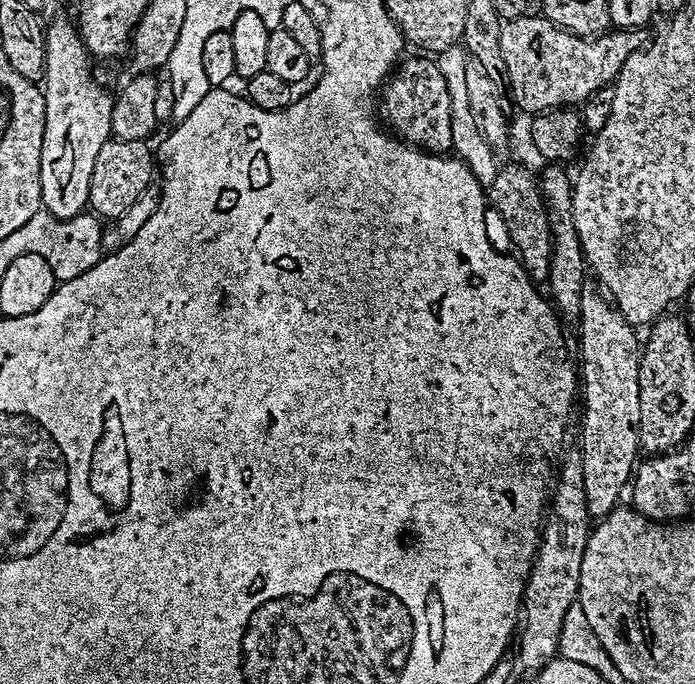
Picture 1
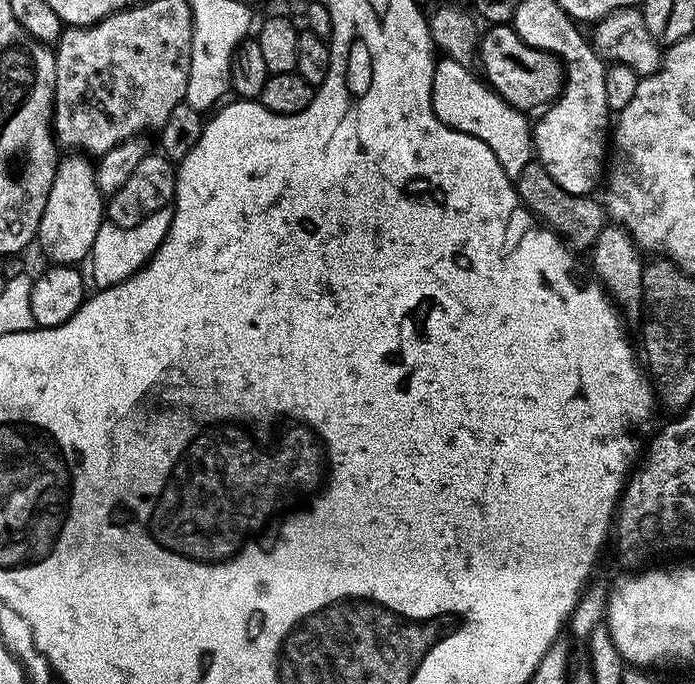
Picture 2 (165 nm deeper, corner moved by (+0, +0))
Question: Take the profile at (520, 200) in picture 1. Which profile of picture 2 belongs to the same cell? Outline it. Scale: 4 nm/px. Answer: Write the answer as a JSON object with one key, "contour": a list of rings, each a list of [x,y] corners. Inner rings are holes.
{"contour":[[[529,162],[515,173],[514,187],[516,193],[520,195],[520,201],[535,214],[536,219],[547,224],[573,249],[591,249],[594,238],[598,236],[598,230],[604,228],[606,209],[603,203],[599,199],[592,200],[591,195],[575,196],[562,190],[562,186],[558,186],[558,182],[554,182],[554,178],[550,178],[550,174],[546,174],[546,170],[539,162]]]}

